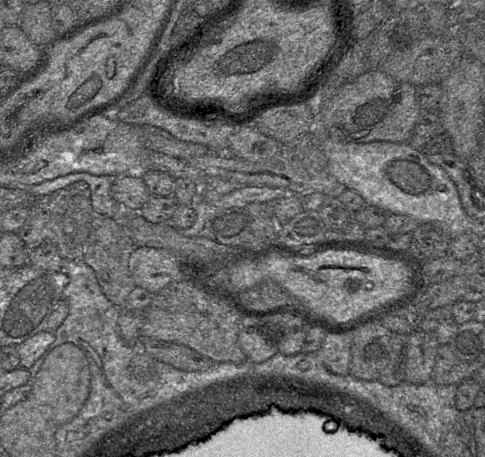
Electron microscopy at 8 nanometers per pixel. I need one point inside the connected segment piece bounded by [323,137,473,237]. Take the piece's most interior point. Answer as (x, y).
(395, 177)

